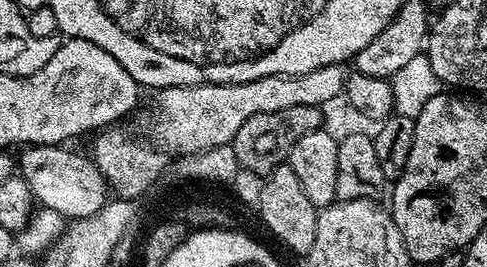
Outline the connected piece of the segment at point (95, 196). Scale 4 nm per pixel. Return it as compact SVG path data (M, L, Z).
M68 145L30 146L19 154L19 174L31 188L34 199L44 209L59 212L66 218L82 218L99 212L111 194L103 172L93 163L92 157L76 154Z

